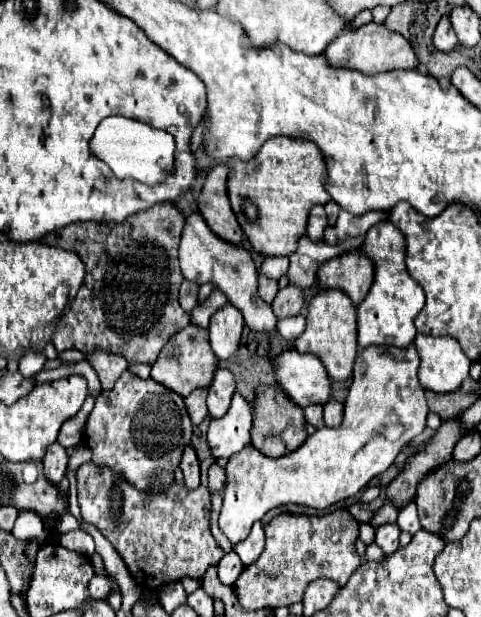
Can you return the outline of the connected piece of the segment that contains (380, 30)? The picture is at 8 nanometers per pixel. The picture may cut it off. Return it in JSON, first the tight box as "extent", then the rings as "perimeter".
{"extent":[324,24,416,76],"perimeter":[[[348,24],[324,50],[326,62],[332,68],[346,68],[346,70],[356,70],[364,76],[376,76],[382,72],[390,72],[390,70],[398,70],[398,68],[416,68],[416,54],[410,46],[410,42],[406,42],[406,38],[398,32],[388,30],[384,24],[362,24],[358,28],[354,28],[352,24]]]}

